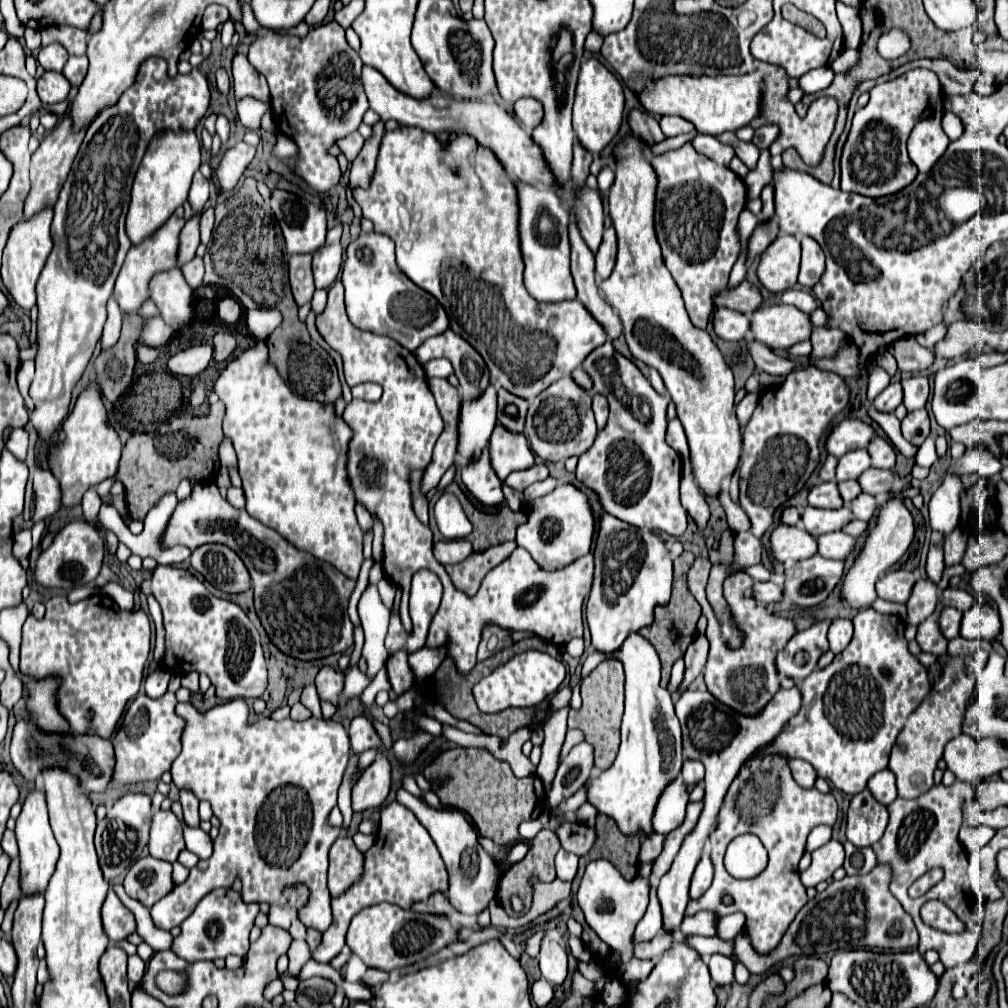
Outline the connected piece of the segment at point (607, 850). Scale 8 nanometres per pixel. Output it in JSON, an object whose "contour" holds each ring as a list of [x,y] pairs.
{"contour":[[[598,814],[596,816],[596,842],[594,842],[592,850],[580,858],[578,874],[572,880],[572,894],[576,894],[576,888],[584,874],[584,866],[598,858],[612,862],[624,878],[632,880],[638,872],[640,840],[642,840],[640,832],[634,836],[626,836],[620,832],[620,828],[616,826],[616,822],[612,818],[608,818],[606,814]]]}

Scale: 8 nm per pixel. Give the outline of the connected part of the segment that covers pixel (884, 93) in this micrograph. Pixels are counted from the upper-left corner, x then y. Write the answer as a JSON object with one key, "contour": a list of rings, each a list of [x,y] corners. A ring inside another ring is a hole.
{"contour":[[[914,68],[902,76],[882,82],[870,90],[870,102],[856,110],[852,130],[842,152],[842,190],[856,192],[868,198],[890,196],[912,184],[918,170],[910,162],[906,152],[906,140],[916,122],[924,114],[932,116],[942,100],[942,88],[938,76],[932,70]],[[884,170],[892,170],[886,174]]]}

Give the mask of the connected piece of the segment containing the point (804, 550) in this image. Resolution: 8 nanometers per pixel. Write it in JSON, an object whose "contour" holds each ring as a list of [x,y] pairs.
{"contour":[[[780,524],[770,534],[770,554],[776,562],[810,558],[816,554],[816,538],[802,526]]]}

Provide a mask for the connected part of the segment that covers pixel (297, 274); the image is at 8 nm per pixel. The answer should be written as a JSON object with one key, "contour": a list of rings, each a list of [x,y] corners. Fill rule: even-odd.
{"contour":[[[296,254],[288,262],[290,266],[290,288],[298,306],[312,300],[314,280],[312,280],[312,254]]]}

